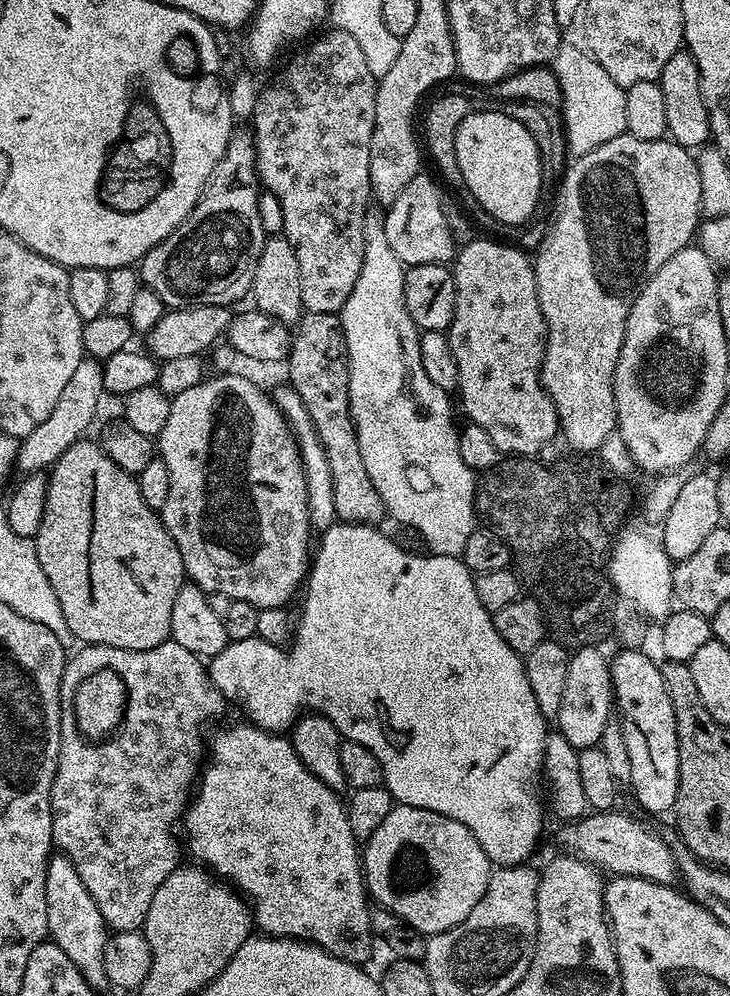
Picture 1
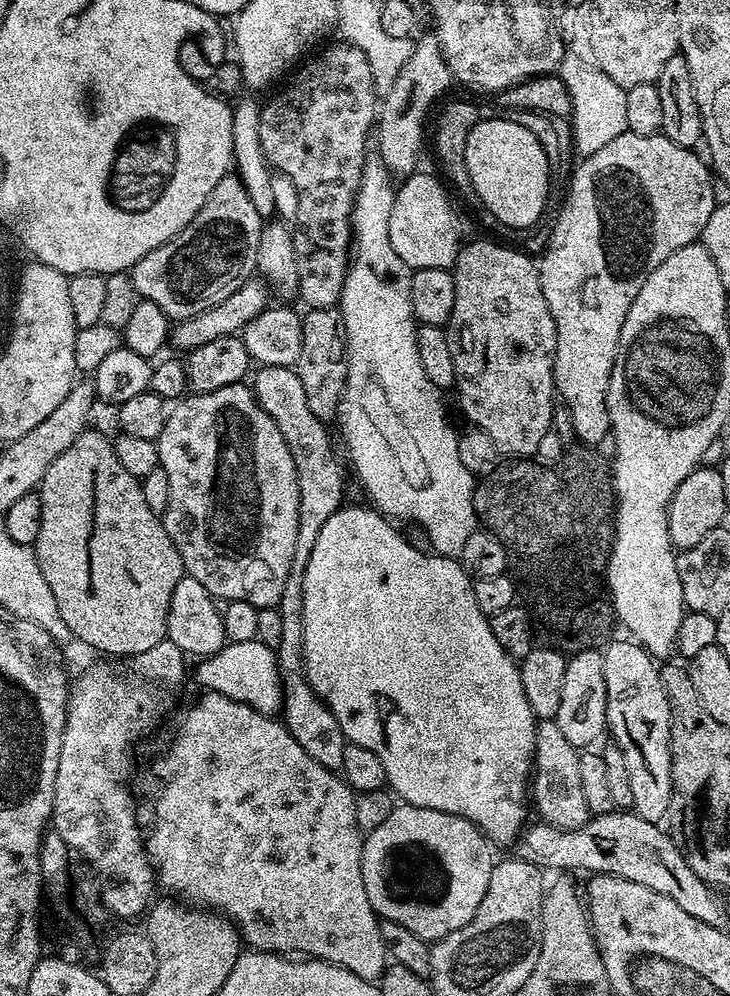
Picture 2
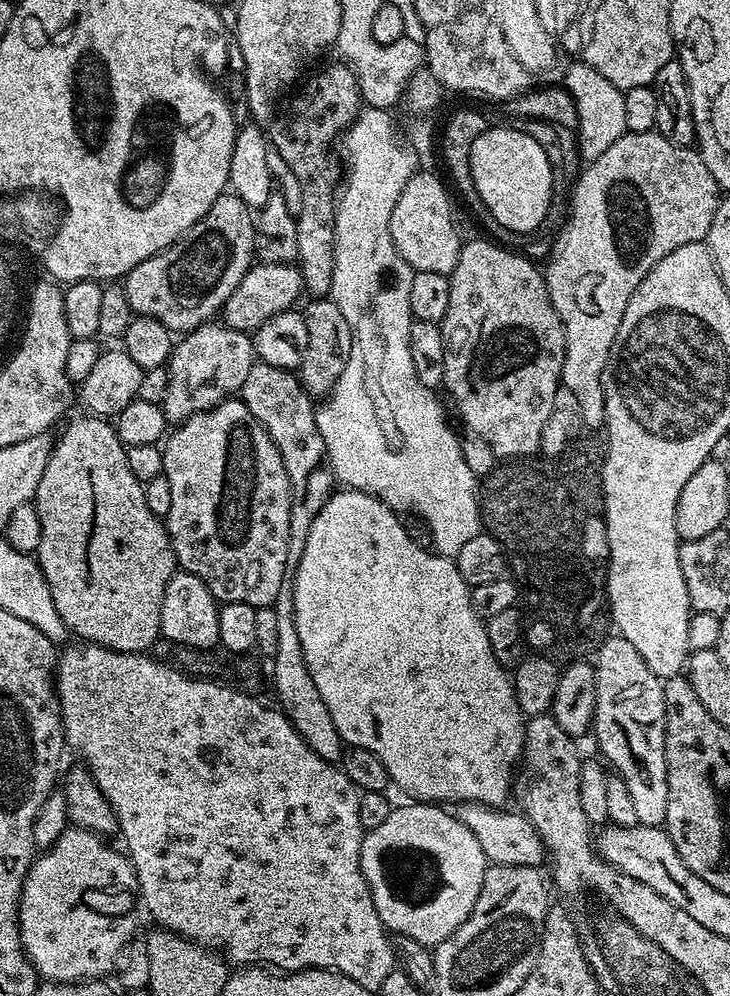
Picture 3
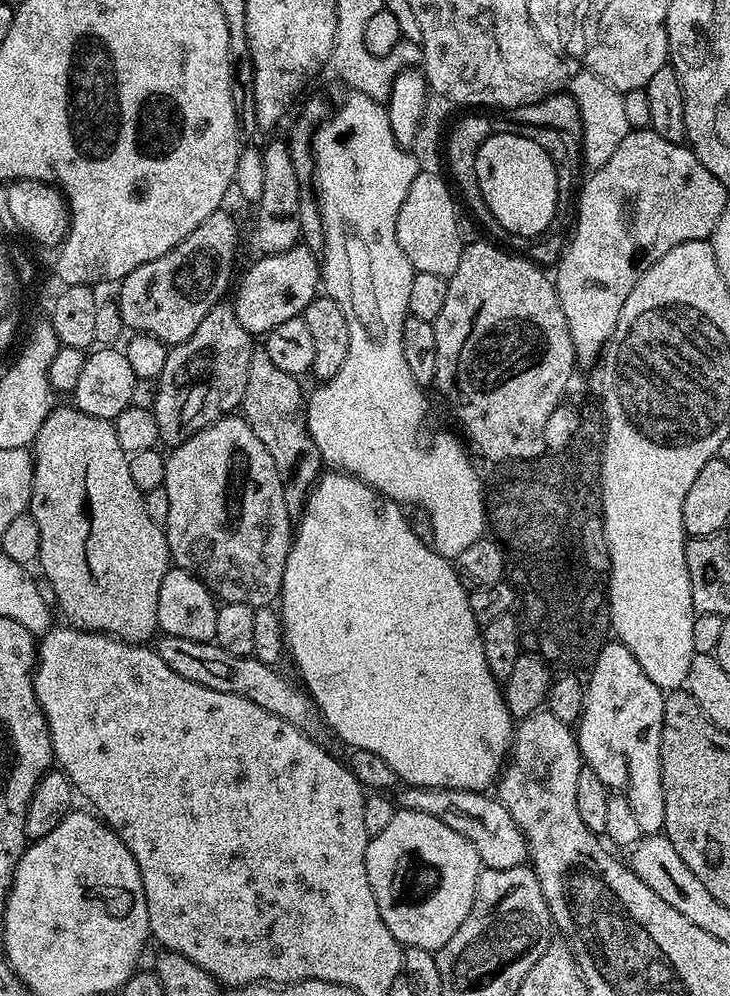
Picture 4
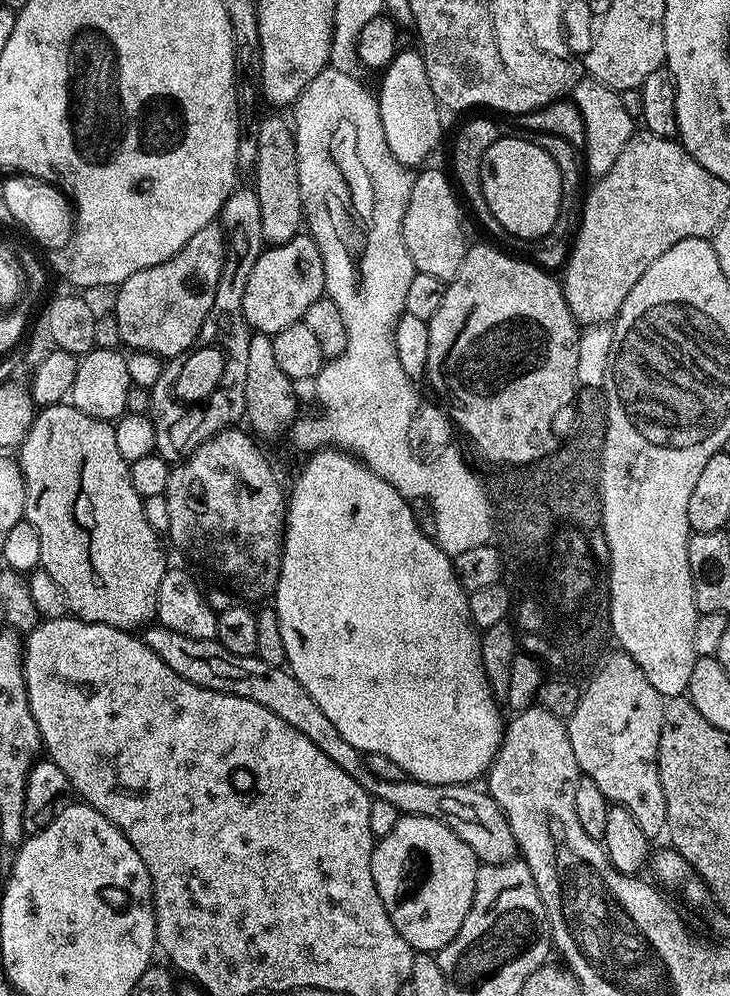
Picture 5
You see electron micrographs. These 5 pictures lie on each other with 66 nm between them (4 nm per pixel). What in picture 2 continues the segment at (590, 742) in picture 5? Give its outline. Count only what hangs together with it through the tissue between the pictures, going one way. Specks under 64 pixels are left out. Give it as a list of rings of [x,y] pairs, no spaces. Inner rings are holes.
[[[618,644],[608,648],[608,661],[604,664],[606,668],[606,722],[608,723],[606,732],[611,743],[622,750],[622,758],[626,758],[626,770],[630,770],[630,790],[634,794],[632,808],[642,818],[663,821],[668,815],[668,803],[672,797],[672,755],[670,754],[670,706],[666,702],[666,690],[662,690],[662,678],[657,661],[644,648],[635,648],[632,644]]]

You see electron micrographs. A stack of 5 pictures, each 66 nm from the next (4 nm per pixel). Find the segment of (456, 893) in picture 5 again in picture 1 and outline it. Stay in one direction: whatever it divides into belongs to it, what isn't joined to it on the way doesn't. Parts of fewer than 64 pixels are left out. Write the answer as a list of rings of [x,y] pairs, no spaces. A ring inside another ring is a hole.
[[[397,803],[390,814],[386,814],[382,826],[378,826],[378,830],[374,830],[372,837],[363,845],[362,871],[367,895],[379,907],[398,914],[398,918],[414,926],[414,930],[430,937],[458,926],[458,922],[462,922],[466,914],[478,906],[482,894],[486,894],[494,865],[488,859],[486,850],[478,846],[478,838],[474,838],[462,822],[434,814],[434,810]]]

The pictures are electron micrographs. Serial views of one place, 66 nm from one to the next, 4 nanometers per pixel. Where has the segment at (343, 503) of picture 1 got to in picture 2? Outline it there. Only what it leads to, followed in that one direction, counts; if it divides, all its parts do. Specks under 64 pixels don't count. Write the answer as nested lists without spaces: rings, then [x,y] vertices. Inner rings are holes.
[[[339,307],[311,309],[302,316],[302,354],[298,354],[298,362],[294,370],[302,382],[302,390],[306,390],[306,406],[310,406],[310,414],[319,420],[332,422],[337,419],[340,410],[340,399],[348,381],[348,345],[343,333],[344,319]]]

